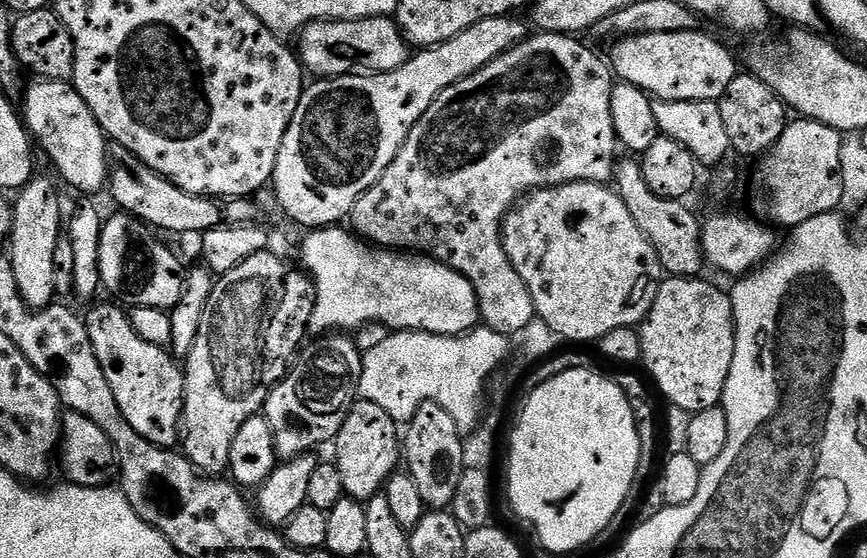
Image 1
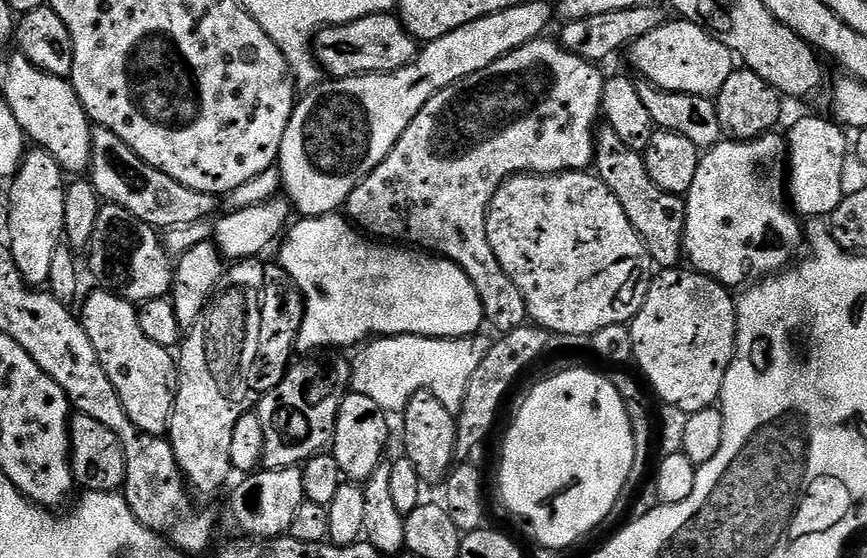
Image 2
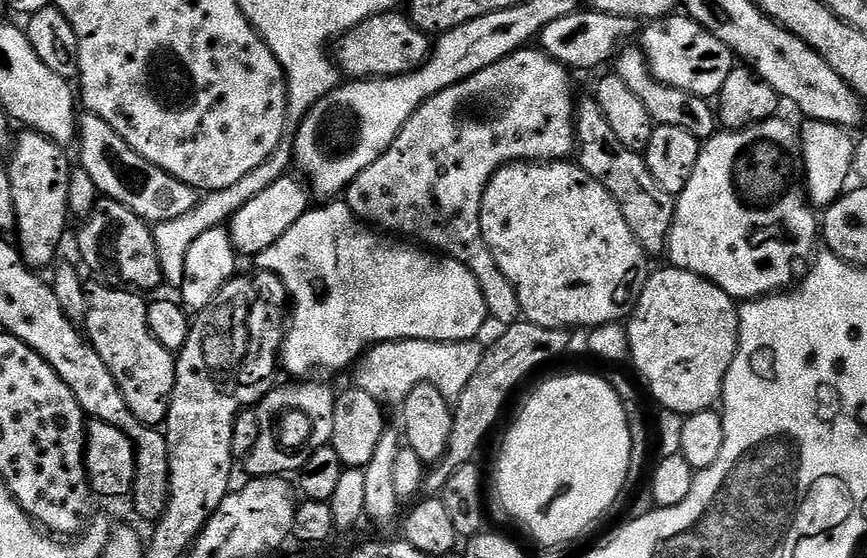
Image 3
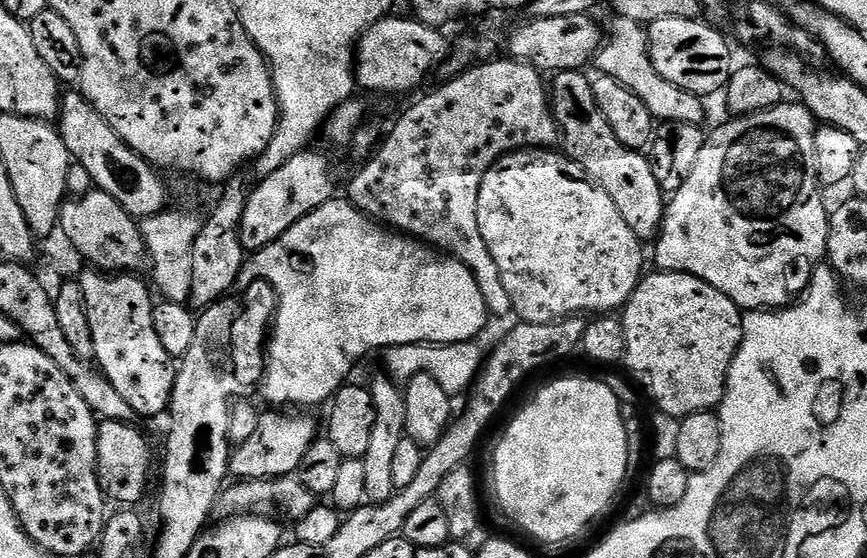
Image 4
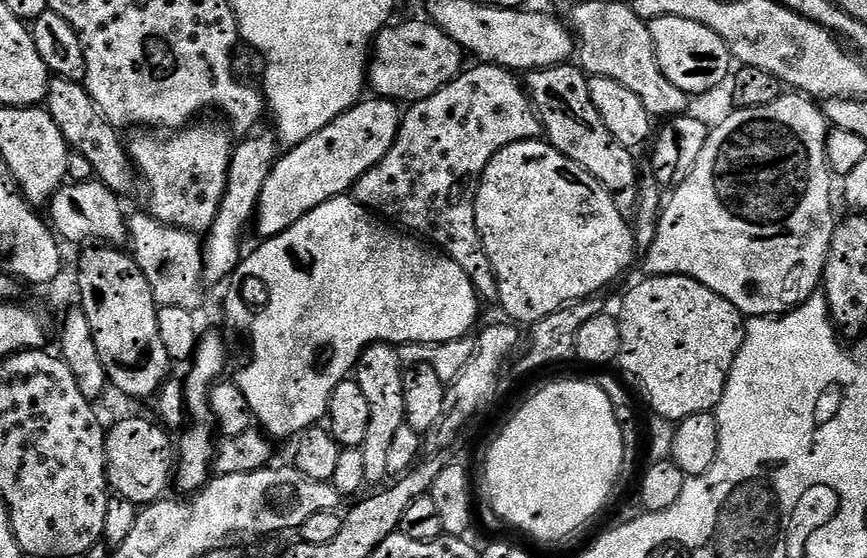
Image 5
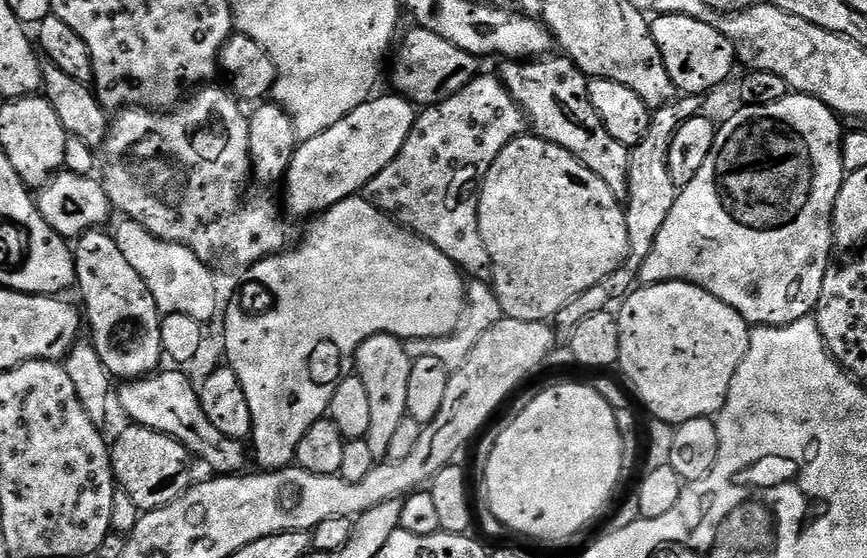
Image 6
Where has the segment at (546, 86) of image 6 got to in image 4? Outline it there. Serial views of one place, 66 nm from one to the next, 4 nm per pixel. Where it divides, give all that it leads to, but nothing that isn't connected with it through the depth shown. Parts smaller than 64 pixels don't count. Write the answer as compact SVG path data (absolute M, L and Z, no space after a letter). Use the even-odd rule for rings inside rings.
M583 71L557 72L550 80L550 107L560 128L562 144L564 140L563 155L582 166L586 175L614 198L618 214L622 214L626 226L634 230L639 240L655 241L664 224L666 193L658 186L658 178L654 178L651 159L643 151L627 148L618 142L602 110L598 110L598 102L594 102L592 80L584 75Z

